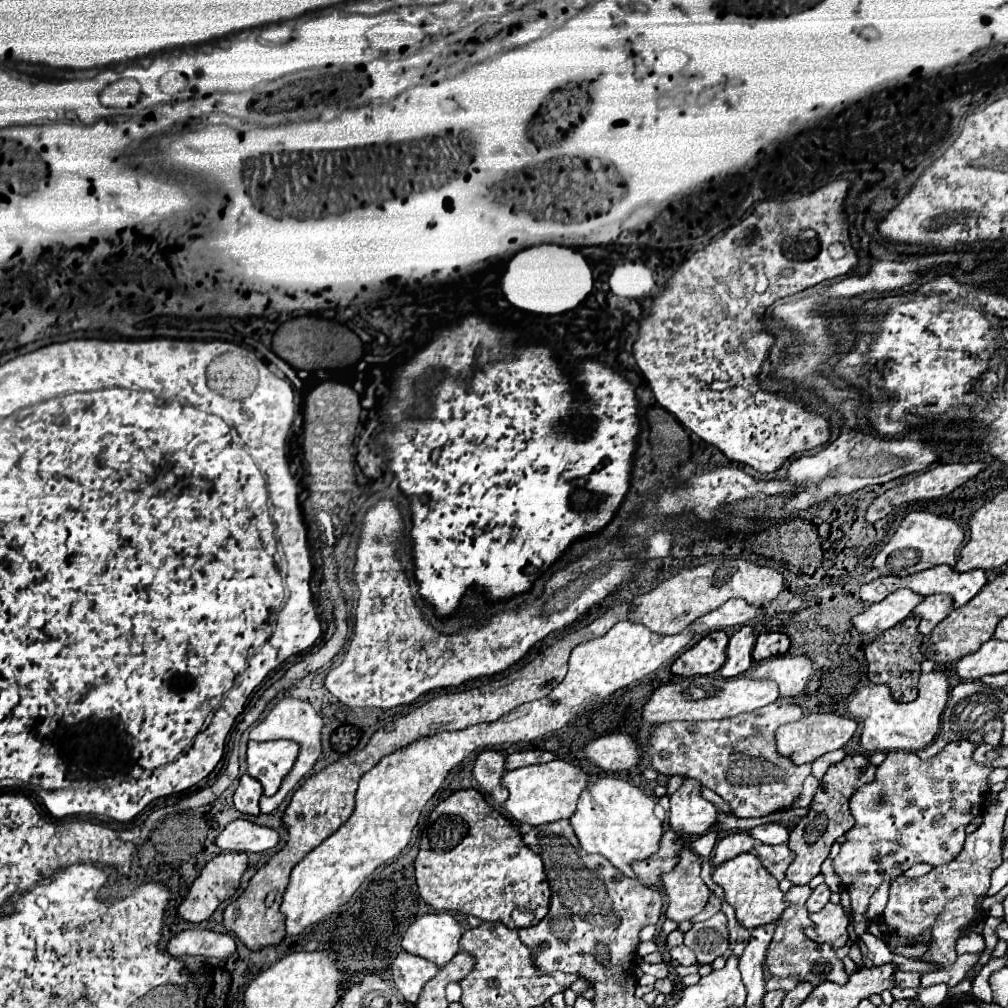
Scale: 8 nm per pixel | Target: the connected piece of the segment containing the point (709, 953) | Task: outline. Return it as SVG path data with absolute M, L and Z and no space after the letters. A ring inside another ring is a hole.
M719 912L711 920L693 924L693 928L685 934L685 946L695 952L697 964L713 964L713 960L723 956L729 946L727 916Z

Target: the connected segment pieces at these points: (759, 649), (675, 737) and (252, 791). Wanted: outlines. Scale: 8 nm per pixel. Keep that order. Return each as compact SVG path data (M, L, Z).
M781 632L759 634L755 648L753 648L753 658L755 658L755 662L761 662L765 658L785 654L787 650L789 650L789 638L785 634L781 634Z
M783 698L777 702L759 708L757 712L749 714L739 714L735 718L725 718L725 720L707 720L707 722L669 722L661 724L653 734L651 734L651 748L653 748L653 758L651 764L659 774L671 776L671 774L681 774L687 778L701 780L703 786L709 790L717 792L739 818L761 818L771 812L789 808L791 802L801 794L805 778L811 774L811 764L793 764L787 756L781 756L775 746L775 732L779 726L787 722L801 720L803 712L797 704L789 704Z
M249 774L241 776L239 786L235 790L235 808L239 812L243 812L243 814L257 816L259 814L259 798L261 798L261 794L263 794L263 788L253 776L249 776Z

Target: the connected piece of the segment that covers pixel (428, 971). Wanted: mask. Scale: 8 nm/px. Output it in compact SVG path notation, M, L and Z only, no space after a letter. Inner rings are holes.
M399 952L393 958L393 982L395 982L397 990L403 994L403 998L413 1006L417 1004L423 986L437 972L439 972L439 968L433 962L407 954L407 952Z

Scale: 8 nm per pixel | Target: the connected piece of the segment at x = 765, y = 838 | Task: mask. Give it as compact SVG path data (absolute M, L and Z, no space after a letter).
M769 822L769 824L761 824L749 830L749 834L757 840L761 840L763 844L787 844L789 840L789 828L785 824L779 822Z

